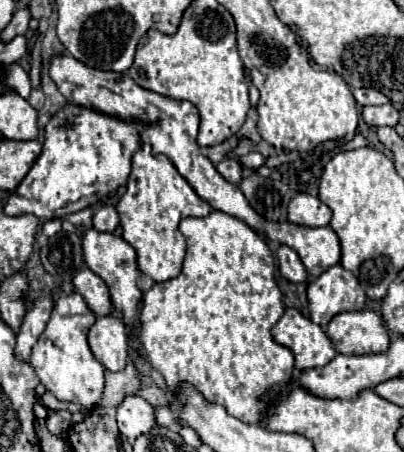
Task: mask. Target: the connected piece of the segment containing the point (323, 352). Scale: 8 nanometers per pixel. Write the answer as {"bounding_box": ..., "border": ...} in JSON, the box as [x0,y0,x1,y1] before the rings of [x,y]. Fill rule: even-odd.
{"bounding_box":[272,308,336,370],"border":[[[286,308],[284,316],[272,328],[272,338],[294,354],[298,370],[322,368],[336,356],[336,350],[324,330],[296,308]]]}

